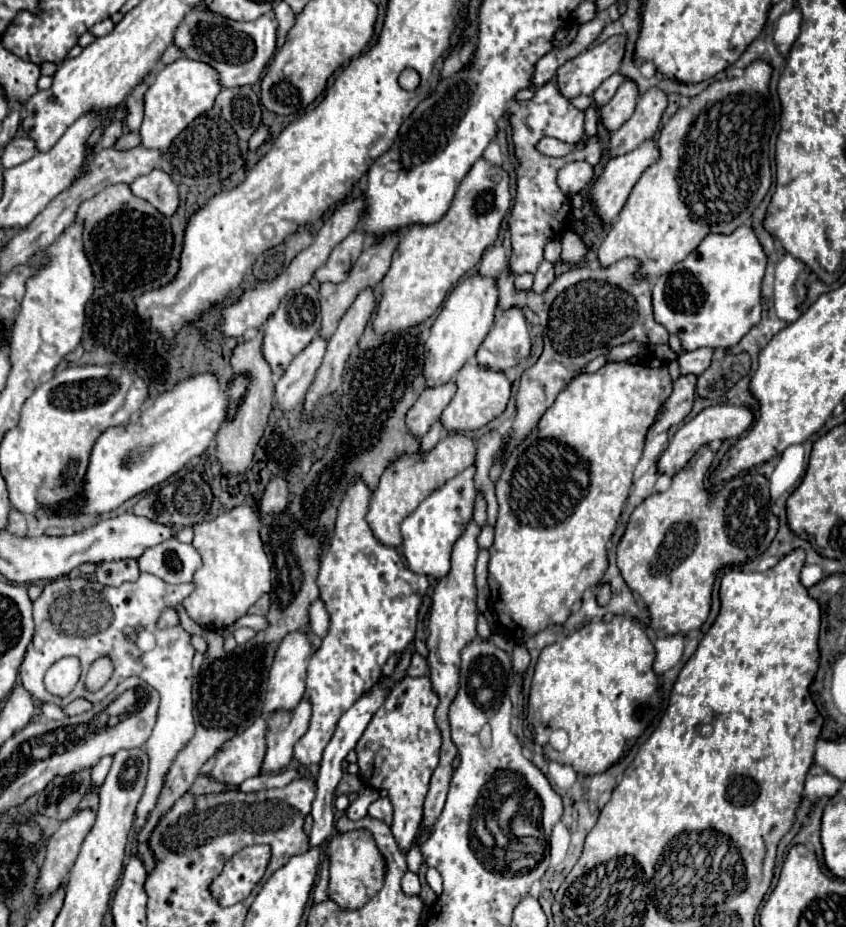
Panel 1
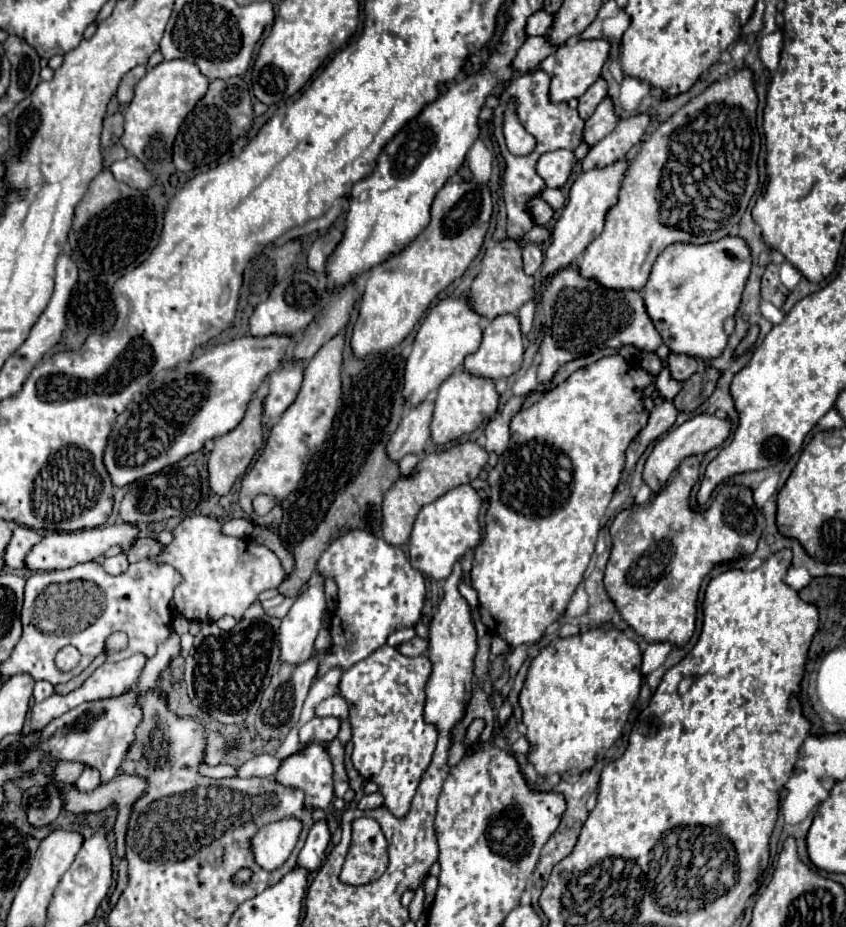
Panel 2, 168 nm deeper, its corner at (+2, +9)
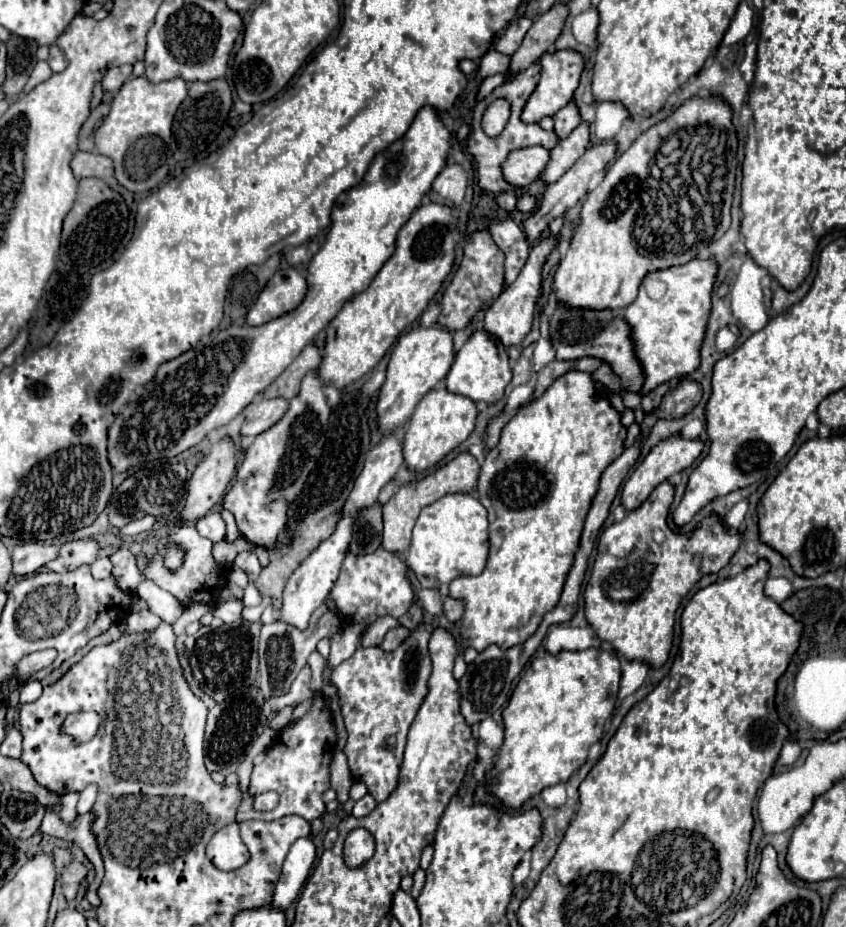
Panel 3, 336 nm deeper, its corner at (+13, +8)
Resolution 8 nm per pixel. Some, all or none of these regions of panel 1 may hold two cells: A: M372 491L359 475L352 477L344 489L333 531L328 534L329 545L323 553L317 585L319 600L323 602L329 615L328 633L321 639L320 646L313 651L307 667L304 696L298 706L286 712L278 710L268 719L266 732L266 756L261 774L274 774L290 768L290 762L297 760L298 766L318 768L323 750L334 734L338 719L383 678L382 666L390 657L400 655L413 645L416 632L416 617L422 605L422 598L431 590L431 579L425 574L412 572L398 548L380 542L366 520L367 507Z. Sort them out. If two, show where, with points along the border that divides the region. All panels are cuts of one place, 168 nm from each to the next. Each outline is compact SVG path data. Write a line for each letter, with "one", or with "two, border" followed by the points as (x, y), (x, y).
A: two, border (303, 699), (310, 704), (310, 717), (307, 730), (293, 745), (293, 757)

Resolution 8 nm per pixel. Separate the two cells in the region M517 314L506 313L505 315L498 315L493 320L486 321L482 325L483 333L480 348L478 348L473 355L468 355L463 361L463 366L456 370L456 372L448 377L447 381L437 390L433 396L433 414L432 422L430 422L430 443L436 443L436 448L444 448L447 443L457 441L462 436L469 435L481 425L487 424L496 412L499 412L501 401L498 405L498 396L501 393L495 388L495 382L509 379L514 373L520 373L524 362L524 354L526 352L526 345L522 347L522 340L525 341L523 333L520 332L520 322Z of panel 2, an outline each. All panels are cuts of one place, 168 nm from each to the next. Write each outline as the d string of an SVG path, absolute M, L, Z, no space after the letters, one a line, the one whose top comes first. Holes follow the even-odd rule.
M506 313L498 315L493 320L486 321L482 325L483 333L480 348L473 355L468 355L463 361L463 368L474 375L497 382L504 379L509 379L514 373L520 373L524 362L524 354L526 345L522 347L522 340L525 341L523 333L520 332L520 322L517 314Z
M463 367L456 370L451 377L448 377L447 381L444 381L444 384L441 385L436 394L433 396L433 414L432 422L430 422L430 443L432 443L432 445L433 443L440 445L436 448L444 448L447 446L447 443L457 441L462 436L469 435L481 425L487 424L490 418L492 418L495 413L500 410L501 401L498 405L498 396L501 396L501 393L496 390L495 382L482 377L470 375L470 373L467 373Z

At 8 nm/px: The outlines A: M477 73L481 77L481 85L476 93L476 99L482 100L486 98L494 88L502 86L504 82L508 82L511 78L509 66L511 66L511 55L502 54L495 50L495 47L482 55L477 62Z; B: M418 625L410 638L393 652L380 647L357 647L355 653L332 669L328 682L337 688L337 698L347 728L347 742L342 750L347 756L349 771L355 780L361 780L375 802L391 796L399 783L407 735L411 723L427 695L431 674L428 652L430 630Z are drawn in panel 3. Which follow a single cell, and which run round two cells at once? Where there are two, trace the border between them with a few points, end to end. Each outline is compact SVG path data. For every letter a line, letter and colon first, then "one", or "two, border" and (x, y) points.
A: two, border (508, 72), (493, 73), (481, 79)
B: one

